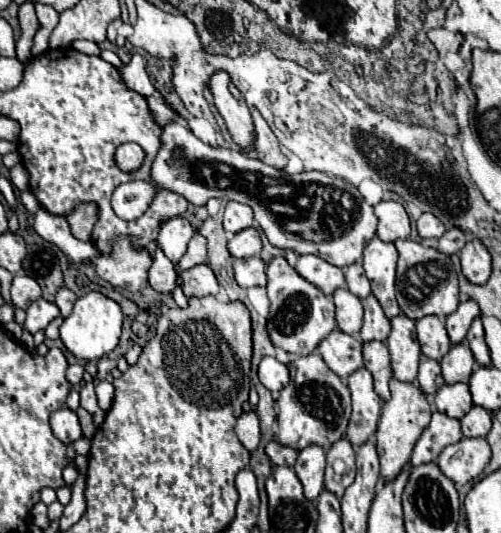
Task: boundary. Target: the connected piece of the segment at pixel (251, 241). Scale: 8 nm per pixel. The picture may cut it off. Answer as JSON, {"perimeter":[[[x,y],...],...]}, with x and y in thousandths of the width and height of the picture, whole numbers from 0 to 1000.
{"perimeter":[[[489,428],[457,450],[457,473],[469,484],[501,484],[521,477],[521,443],[513,428]]]}

